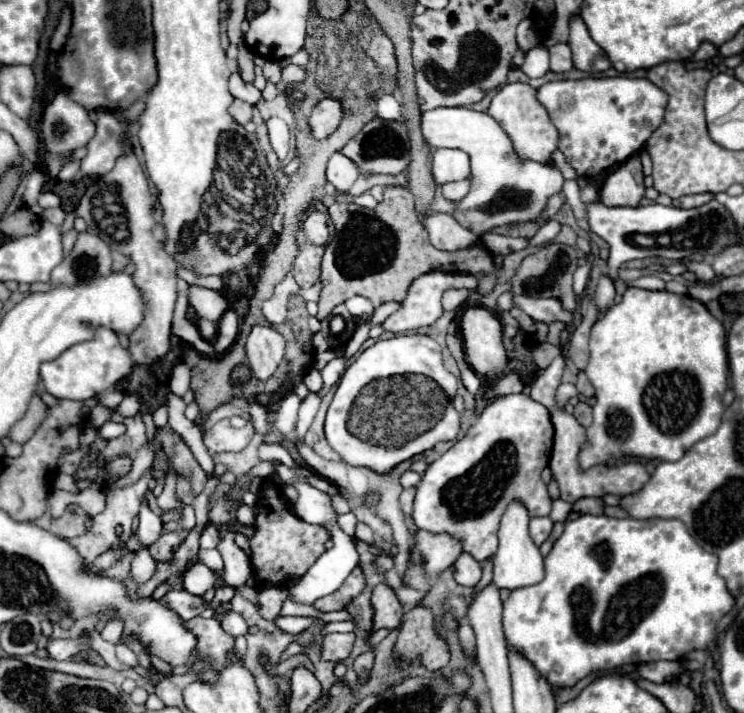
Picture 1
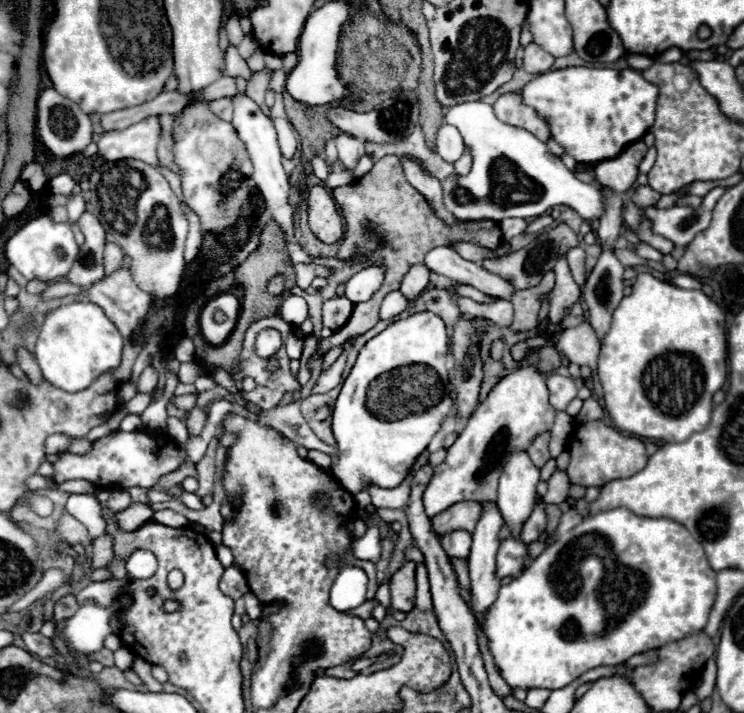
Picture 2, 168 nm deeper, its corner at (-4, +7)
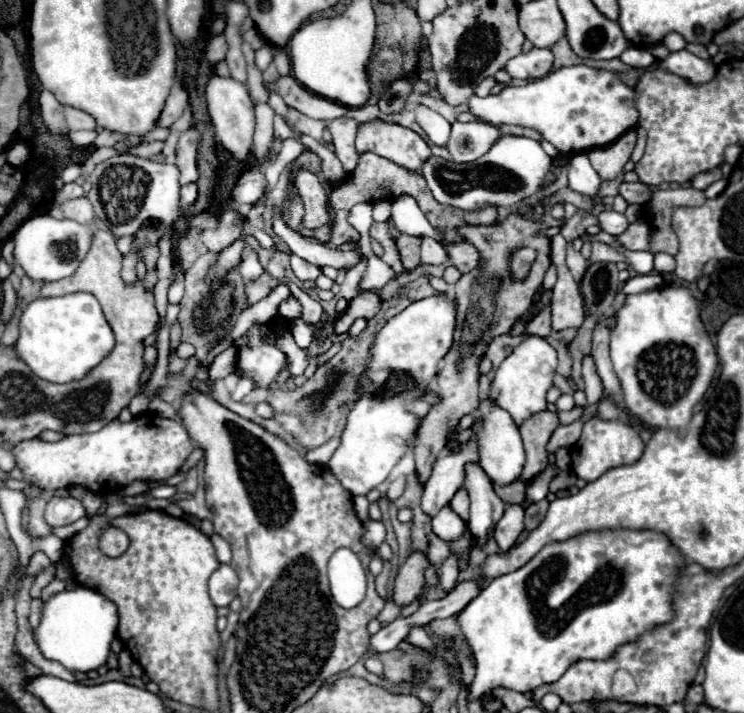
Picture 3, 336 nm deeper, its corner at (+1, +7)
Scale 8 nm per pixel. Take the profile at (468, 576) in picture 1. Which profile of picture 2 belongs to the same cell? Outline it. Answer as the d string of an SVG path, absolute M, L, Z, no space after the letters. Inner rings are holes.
M464 530L450 532L448 536L440 536L440 544L450 558L468 558L472 546L472 534Z

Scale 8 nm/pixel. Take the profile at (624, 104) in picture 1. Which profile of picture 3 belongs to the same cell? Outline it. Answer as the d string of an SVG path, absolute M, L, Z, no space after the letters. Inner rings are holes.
M585 64L553 70L545 78L527 82L523 86L505 86L499 94L489 94L485 98L473 96L469 100L469 110L489 124L519 124L535 128L537 132L543 134L547 142L551 142L565 156L613 144L623 132L635 128L639 122L639 112L635 108L635 88L627 86L617 72L597 70Z

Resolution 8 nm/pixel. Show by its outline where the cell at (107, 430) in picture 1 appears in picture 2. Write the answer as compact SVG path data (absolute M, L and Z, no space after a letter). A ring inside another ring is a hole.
M134 414L124 416L124 420L120 424L120 430L124 430L124 432L134 432L134 430L140 430L140 428L142 428L140 416L134 416Z

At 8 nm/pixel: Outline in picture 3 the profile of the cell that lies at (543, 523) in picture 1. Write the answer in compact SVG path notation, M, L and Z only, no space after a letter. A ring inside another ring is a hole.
M511 504L495 528L495 542L499 544L501 550L507 552L517 542L517 538L523 530L525 530L523 508L517 504Z

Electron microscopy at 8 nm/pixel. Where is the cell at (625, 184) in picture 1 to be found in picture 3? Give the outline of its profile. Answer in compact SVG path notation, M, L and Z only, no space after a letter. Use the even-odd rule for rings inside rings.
M631 128L619 140L605 148L595 148L589 152L591 166L597 170L601 180L613 180L623 172L623 166L631 160L635 148L635 130Z

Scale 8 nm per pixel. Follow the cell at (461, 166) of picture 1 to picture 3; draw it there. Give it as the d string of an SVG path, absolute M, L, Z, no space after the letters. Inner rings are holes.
M419 106L417 108L417 122L435 146L447 146L449 136L451 136L451 124L441 114L437 114L425 106Z

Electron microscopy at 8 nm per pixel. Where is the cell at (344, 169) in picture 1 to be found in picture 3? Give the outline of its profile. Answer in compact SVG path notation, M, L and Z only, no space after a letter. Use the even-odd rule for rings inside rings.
M343 118L343 120L331 120L327 126L329 126L329 132L333 136L335 154L343 162L343 168L347 172L353 172L357 166L357 158L359 158L355 152L357 122L351 118Z

